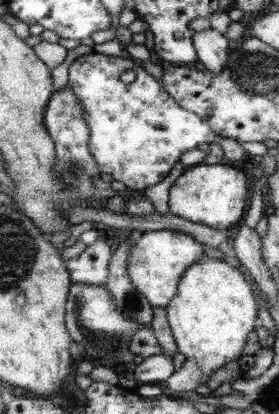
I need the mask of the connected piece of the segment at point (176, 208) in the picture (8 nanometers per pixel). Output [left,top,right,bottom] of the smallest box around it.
[169,161,249,229]

